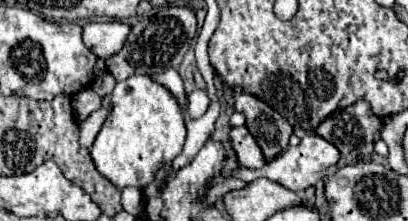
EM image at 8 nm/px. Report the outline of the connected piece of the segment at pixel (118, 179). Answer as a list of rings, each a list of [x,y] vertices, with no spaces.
[[[130,76],[124,82],[118,82],[114,92],[112,92],[112,110],[110,116],[106,118],[102,130],[98,132],[94,146],[90,148],[92,160],[102,176],[106,176],[116,188],[126,188],[126,186],[136,186],[136,188],[146,188],[154,178],[156,172],[164,166],[170,164],[184,146],[186,140],[186,124],[184,124],[184,114],[182,108],[178,108],[178,102],[166,88],[162,88],[158,82],[154,82],[150,76]]]

